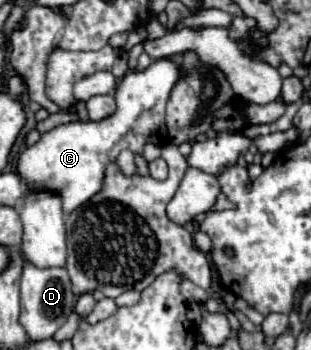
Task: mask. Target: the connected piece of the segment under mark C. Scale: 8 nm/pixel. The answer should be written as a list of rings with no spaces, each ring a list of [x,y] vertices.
[[[168,58],[154,60],[146,70],[128,72],[116,88],[116,112],[100,122],[70,122],[40,136],[40,140],[26,148],[18,160],[18,174],[26,184],[46,184],[46,188],[58,188],[64,200],[64,212],[88,202],[102,190],[106,166],[116,162],[122,150],[142,154],[148,142],[164,146],[168,140],[166,128],[166,102],[182,76],[180,64]]]

